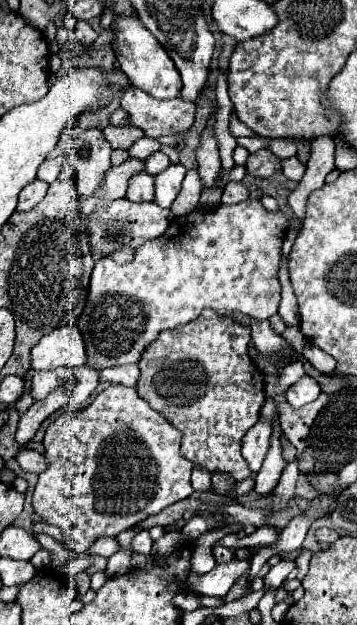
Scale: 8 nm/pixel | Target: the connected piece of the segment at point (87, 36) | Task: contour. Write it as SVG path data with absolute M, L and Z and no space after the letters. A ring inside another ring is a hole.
M78 21L76 29L74 29L74 39L76 39L76 41L80 41L80 43L84 43L84 45L90 45L90 43L94 43L96 37L98 37L98 35L96 35L96 31L92 29L92 25L90 25L88 21Z

